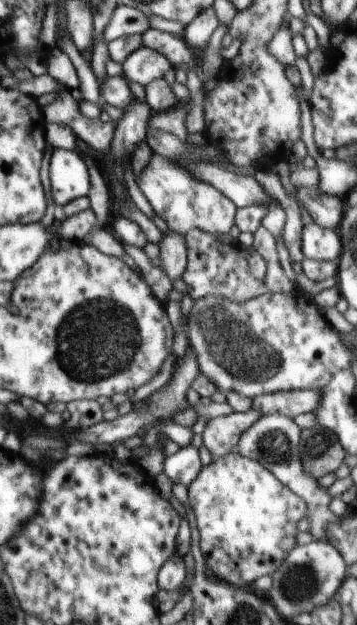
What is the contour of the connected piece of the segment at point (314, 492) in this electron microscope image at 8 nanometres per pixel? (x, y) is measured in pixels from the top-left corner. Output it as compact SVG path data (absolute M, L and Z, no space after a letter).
M266 414L260 417L250 429L246 429L240 437L236 451L247 457L261 463L278 481L281 481L286 487L290 488L296 495L299 495L307 505L307 515L310 519L310 533L316 540L322 540L328 543L326 535L326 526L330 522L336 522L338 518L330 510L330 501L332 496L328 493L328 488L322 487L316 477L308 475L302 467L303 452L300 451L299 443L302 429L296 425L294 418L282 414Z

